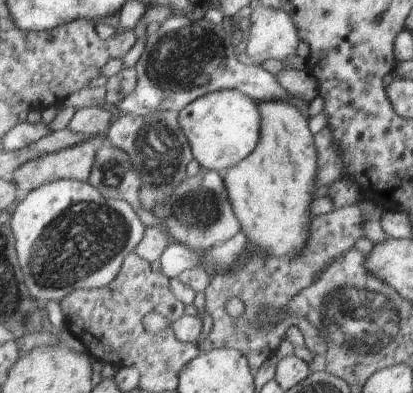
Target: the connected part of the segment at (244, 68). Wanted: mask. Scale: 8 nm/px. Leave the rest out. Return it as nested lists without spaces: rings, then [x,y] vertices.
[[[170,16],[160,26],[159,32],[148,37],[144,52],[136,65],[138,85],[134,92],[130,92],[130,96],[116,104],[119,114],[142,117],[164,110],[182,111],[207,93],[230,88],[245,91],[260,101],[290,101],[305,113],[309,103],[293,97],[277,78],[272,76],[270,69],[251,61],[238,60],[236,39],[226,25],[212,24],[206,19],[190,20],[186,17]]]

